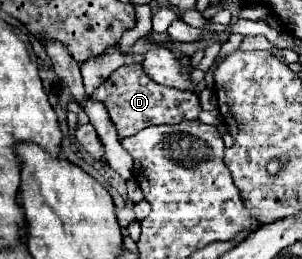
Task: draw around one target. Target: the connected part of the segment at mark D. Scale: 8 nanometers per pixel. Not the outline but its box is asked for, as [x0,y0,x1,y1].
[94,64,200,138]

